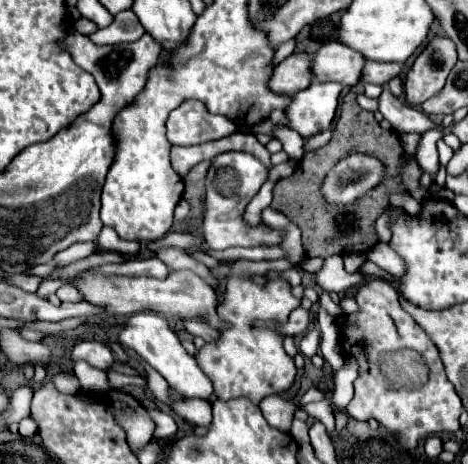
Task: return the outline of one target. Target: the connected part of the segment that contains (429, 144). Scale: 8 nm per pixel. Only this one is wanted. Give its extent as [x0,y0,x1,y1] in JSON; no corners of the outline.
[415,115,451,173]

